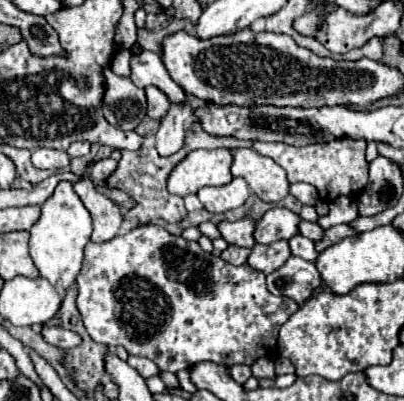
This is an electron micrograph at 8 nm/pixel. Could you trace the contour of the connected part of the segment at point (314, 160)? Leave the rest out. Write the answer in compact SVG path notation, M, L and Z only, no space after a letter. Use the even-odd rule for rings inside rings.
M349 137L327 141L327 143L303 145L303 147L293 147L285 143L261 143L261 141L251 143L253 151L265 157L271 157L275 163L279 163L287 171L289 183L303 181L313 185L319 191L319 199L325 203L331 203L341 195L349 199L357 199L359 193L365 189L367 167L369 167L369 163L365 161L365 147L367 143L363 139L349 139Z

